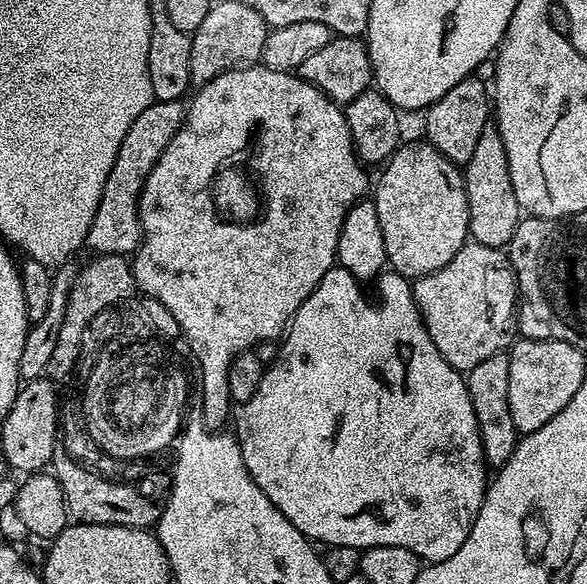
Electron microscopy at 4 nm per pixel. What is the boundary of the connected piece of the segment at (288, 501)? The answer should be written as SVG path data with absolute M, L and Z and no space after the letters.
M336 264L332 266L329 272L325 272L325 276L321 276L321 284L317 284L315 291L305 300L305 304L301 304L301 308L297 308L297 312L291 317L291 324L287 327L285 337L282 339L282 342L284 341L283 347L280 348L279 355L275 358L275 363L273 363L272 366L271 364L268 365L266 369L264 369L257 392L253 394L251 400L238 407L239 419L236 420L233 430L239 440L241 456L245 460L245 468L249 468L249 476L253 476L257 488L261 488L261 492L265 492L265 496L269 496L269 500L272 504L274 504L274 506L277 507L307 538L314 540L316 543L323 542L322 544L326 544L327 546L352 546L353 548L357 548L360 552L373 548L374 546L409 548L409 552L416 554L424 563L444 562L445 560L449 560L449 556L453 556L453 552L457 552L457 548L461 548L461 544L465 544L465 540L469 536L469 532L477 520L477 512L481 512L481 504L487 496L489 467L487 461L483 459L483 445L481 444L481 436L479 435L477 416L473 412L473 400L469 400L466 377L464 377L460 371L454 370L454 368L452 368L441 356L441 352L437 352L437 344L433 344L433 340L429 340L429 332L425 328L423 317L415 303L415 292L412 283L404 278L402 274L384 272L379 275L377 285L379 285L379 303L374 306L374 304L363 295L364 287L360 282L358 282L349 271L343 269L342 266Z

